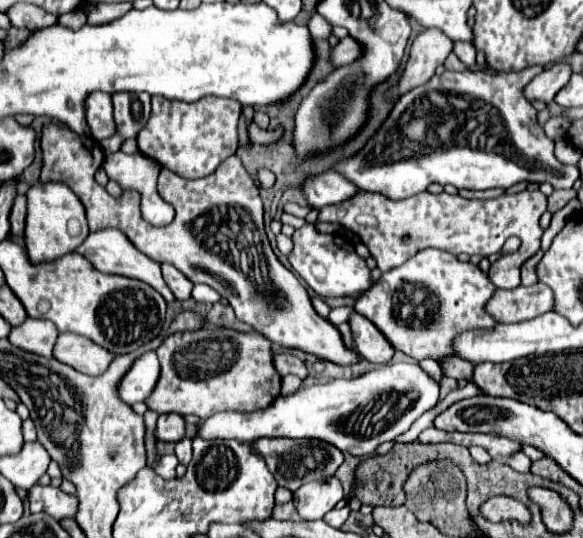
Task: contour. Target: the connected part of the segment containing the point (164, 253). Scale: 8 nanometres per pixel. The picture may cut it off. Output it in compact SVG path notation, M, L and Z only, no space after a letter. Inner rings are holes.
M45 125L41 149L41 183L63 181L71 187L85 205L91 231L117 227L153 261L171 263L189 281L213 287L229 301L239 321L251 325L271 343L287 349L301 349L339 367L361 363L361 355L345 345L339 329L329 319L317 315L307 289L299 283L295 273L283 267L275 257L263 227L259 189L235 155L225 159L215 173L201 179L185 179L169 169L161 169L157 191L175 207L175 219L165 227L153 227L141 217L137 191L123 191L123 195L115 199L93 179L103 159L103 151L95 139L81 137L67 127Z

